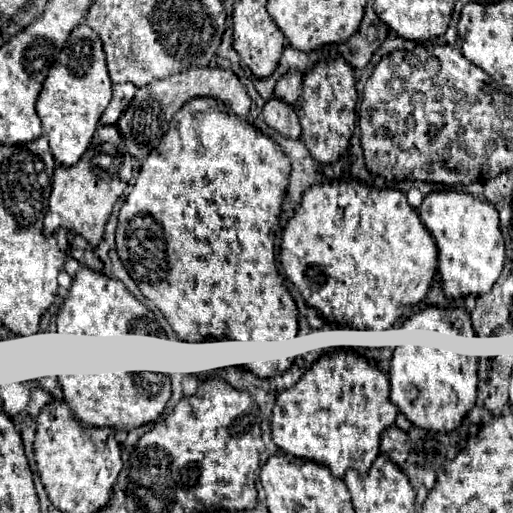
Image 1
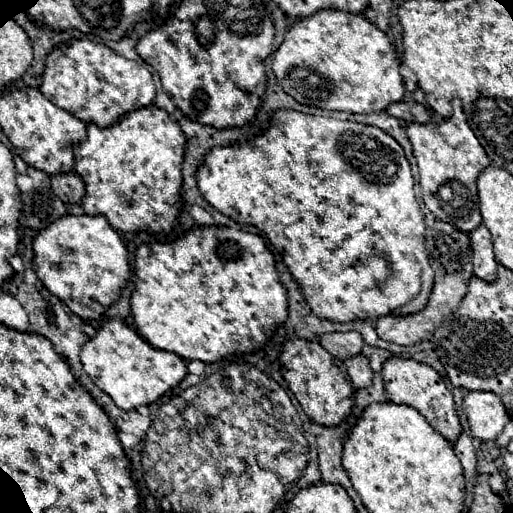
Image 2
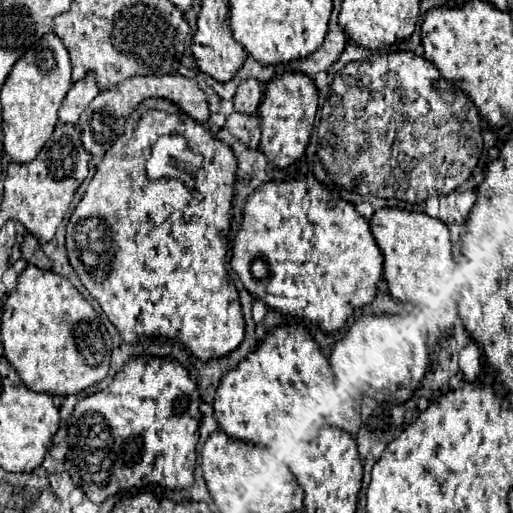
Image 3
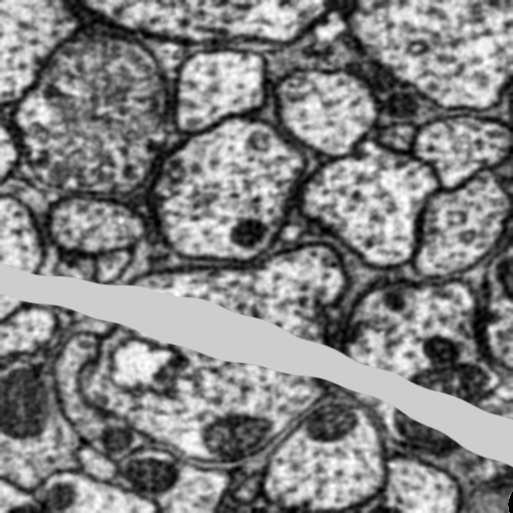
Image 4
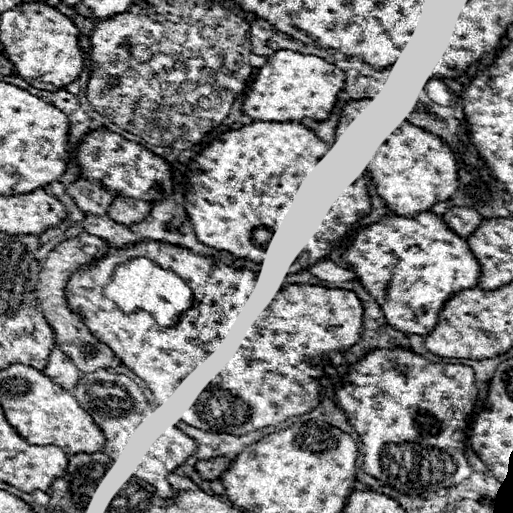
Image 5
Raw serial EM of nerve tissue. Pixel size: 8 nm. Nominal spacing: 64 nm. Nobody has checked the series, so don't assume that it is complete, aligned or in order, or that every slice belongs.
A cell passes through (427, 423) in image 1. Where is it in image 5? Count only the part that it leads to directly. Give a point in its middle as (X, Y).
(414, 170)

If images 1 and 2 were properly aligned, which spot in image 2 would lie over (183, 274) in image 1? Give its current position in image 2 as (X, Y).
(321, 161)

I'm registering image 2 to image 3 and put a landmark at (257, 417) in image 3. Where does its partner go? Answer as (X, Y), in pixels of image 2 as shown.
(137, 142)

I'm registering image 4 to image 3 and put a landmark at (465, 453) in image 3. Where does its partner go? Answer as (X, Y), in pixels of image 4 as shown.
(425, 20)

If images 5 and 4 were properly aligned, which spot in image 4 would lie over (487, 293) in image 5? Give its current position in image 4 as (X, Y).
(449, 195)

